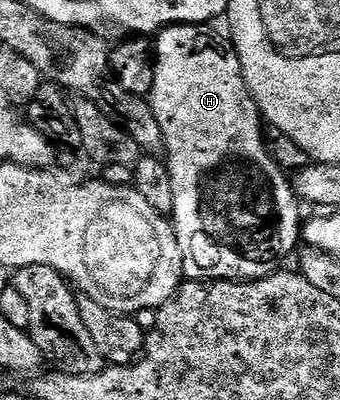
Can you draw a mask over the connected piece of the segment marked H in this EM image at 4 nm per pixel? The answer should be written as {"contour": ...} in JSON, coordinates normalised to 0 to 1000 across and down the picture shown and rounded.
{"contour":[[[591,60],[491,65],[471,78],[456,95],[462,138],[456,210],[432,248],[456,280],[456,300],[468,300],[468,320],[479,330],[485,353],[479,385],[497,418],[503,473],[515,480],[515,520],[503,538],[503,553],[526,600],[526,630],[538,630],[538,680],[544,695],[562,705],[744,705],[756,695],[782,695],[785,688],[818,683],[835,668],[826,663],[859,640],[874,605],[879,615],[891,595],[888,508],[862,475],[853,438],[829,425],[826,413],[803,398],[794,368],[785,363],[785,345],[779,355],[782,318],[774,313],[768,273],[756,265],[756,253],[744,248],[744,233],[721,215],[703,140],[685,128],[682,113],[659,93],[653,95],[635,95],[615,70]]]}

